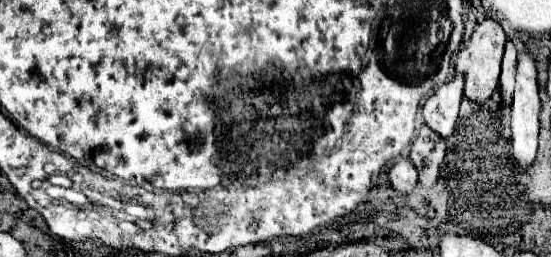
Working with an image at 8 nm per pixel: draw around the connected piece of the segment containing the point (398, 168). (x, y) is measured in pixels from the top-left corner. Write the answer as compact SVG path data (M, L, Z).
M400 158L388 172L390 186L400 194L410 194L418 182L418 172L408 158Z

